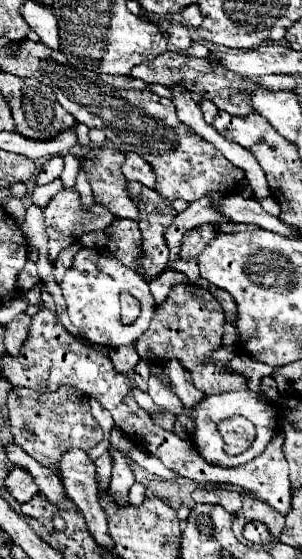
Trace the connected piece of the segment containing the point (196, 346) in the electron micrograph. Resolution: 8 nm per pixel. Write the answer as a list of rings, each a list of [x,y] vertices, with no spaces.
[[[181,284],[181,310],[167,310],[169,302],[157,308],[157,316],[153,318],[149,330],[135,341],[135,350],[143,360],[149,362],[163,362],[169,358],[181,360],[185,368],[191,372],[195,386],[203,394],[223,394],[229,390],[249,390],[247,378],[233,370],[227,370],[223,362],[211,360],[211,352],[223,346],[221,328],[225,326],[225,312],[215,296],[193,284]]]

